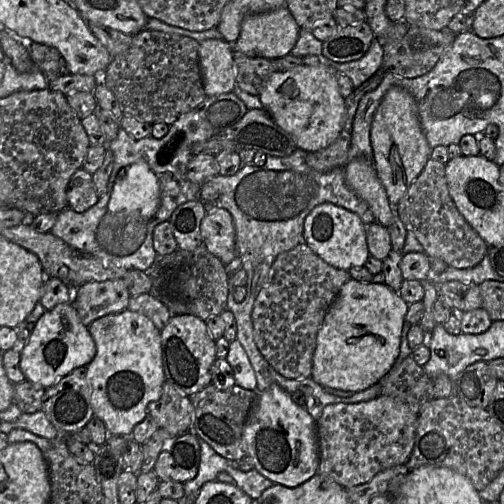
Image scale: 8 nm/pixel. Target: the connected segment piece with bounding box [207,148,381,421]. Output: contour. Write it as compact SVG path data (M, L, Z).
M297 148L290 156L287 157L280 158L267 156L266 162L262 166L245 163L234 175L223 176L218 174L207 182L215 184L215 189L219 191L219 198L216 201L218 206L228 210L233 217L236 231L237 256L240 257L242 268L244 268L247 273L247 294L242 302L237 302L234 299L232 274L229 274L227 309L230 310L235 317L237 326L236 339L244 348L253 367L257 380L257 391L258 393L263 392L272 384L277 384L290 395L291 399L296 404L307 410L307 412L317 421L324 407L329 404L350 404L377 398L379 395L381 395L380 384L374 384L363 391L353 393L351 396L341 397L332 394L320 384L316 383L311 377L293 379L280 375L273 367L269 365L255 344L253 337L253 322L251 317L254 302L276 257L283 252L293 249L301 243L305 243L303 237L304 220L317 205L329 202L339 207L345 208L357 214L366 226L376 222L368 204L347 186L345 181L345 167L338 167L329 172L321 173L307 165L305 161L306 154L306 151Z

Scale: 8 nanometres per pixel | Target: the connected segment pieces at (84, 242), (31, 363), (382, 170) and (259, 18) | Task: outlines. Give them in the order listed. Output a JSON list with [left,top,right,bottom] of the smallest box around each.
[[51,83,264,272],[20,303,95,388],[370,86,432,211],[232,5,300,59]]

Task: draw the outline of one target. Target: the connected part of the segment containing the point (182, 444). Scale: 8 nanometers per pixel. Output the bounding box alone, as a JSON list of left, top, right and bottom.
[152,432,199,483]

